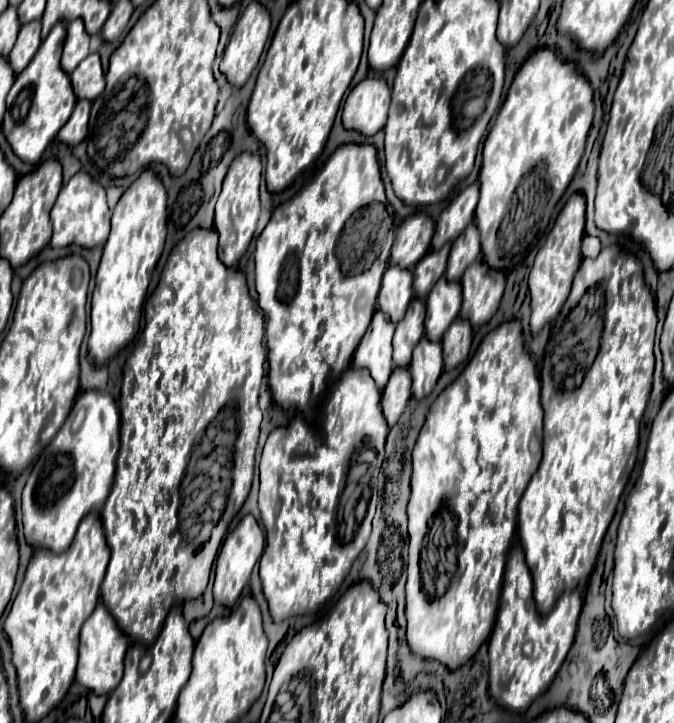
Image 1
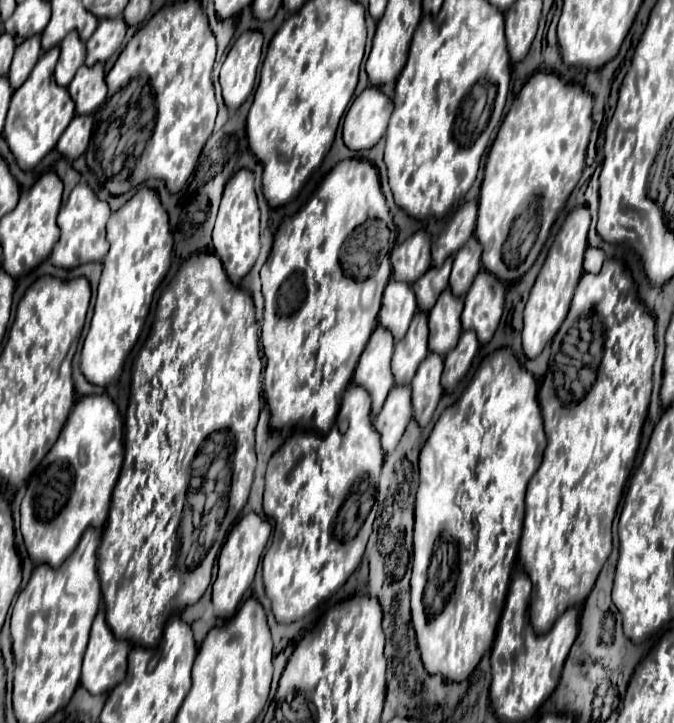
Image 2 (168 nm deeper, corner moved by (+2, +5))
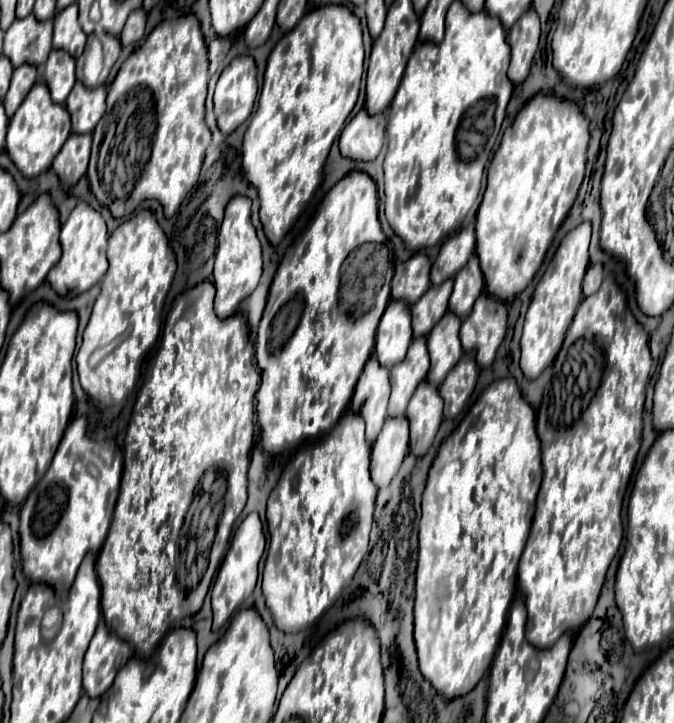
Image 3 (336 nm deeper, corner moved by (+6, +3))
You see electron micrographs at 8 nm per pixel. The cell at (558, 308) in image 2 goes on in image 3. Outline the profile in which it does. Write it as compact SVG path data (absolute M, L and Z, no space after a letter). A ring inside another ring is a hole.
M583 221L575 229L571 229L563 239L553 255L549 267L545 269L541 281L535 287L531 305L525 315L523 323L523 335L521 335L521 369L527 379L535 379L547 365L553 363L557 351L561 349L565 331L575 315L577 305L583 299L581 293L581 281L585 275L585 269L589 265L589 239L591 239L591 223Z

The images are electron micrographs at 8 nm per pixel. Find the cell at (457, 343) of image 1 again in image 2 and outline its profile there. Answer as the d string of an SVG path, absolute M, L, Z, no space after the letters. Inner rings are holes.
M463 331L457 347L451 353L447 353L447 357L445 357L445 369L443 369L441 385L447 393L453 393L455 387L459 385L459 381L467 375L475 355L477 355L477 349L479 349L477 335Z

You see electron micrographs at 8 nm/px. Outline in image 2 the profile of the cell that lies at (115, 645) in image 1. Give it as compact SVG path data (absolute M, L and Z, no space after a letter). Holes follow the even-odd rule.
M103 609L97 613L91 639L83 657L81 685L91 693L99 695L113 689L123 681L127 673L127 653L131 645L127 641L117 641L105 621Z

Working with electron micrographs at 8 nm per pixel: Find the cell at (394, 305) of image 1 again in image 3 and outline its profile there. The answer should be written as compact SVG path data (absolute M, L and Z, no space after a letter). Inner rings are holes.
M391 299L381 323L377 327L377 345L375 355L381 365L391 369L397 361L405 357L405 351L411 343L411 311L405 301Z

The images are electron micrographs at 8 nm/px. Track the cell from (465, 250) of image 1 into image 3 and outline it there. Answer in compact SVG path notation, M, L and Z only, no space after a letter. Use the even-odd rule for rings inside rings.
M471 255L467 265L455 275L449 309L463 319L473 309L473 303L477 295L481 295L481 291L483 291L483 273L479 269L477 255Z

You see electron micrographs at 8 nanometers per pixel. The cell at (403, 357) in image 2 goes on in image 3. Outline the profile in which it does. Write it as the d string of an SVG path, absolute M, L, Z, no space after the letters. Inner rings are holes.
M415 337L407 349L405 359L389 369L389 381L391 381L389 415L393 417L405 415L407 403L415 387L427 377L427 371L429 371L429 355L425 337Z

